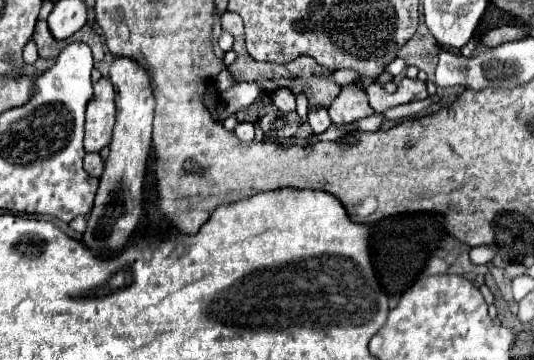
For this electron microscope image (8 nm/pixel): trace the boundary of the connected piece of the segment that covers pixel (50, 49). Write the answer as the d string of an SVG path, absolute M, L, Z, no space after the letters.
M39 20L39 22L37 22L33 40L35 40L35 44L37 44L37 50L39 50L39 56L41 56L41 58L57 58L57 56L61 54L61 50L69 44L69 42L55 40L55 38L51 36L51 32L49 32L45 20Z

